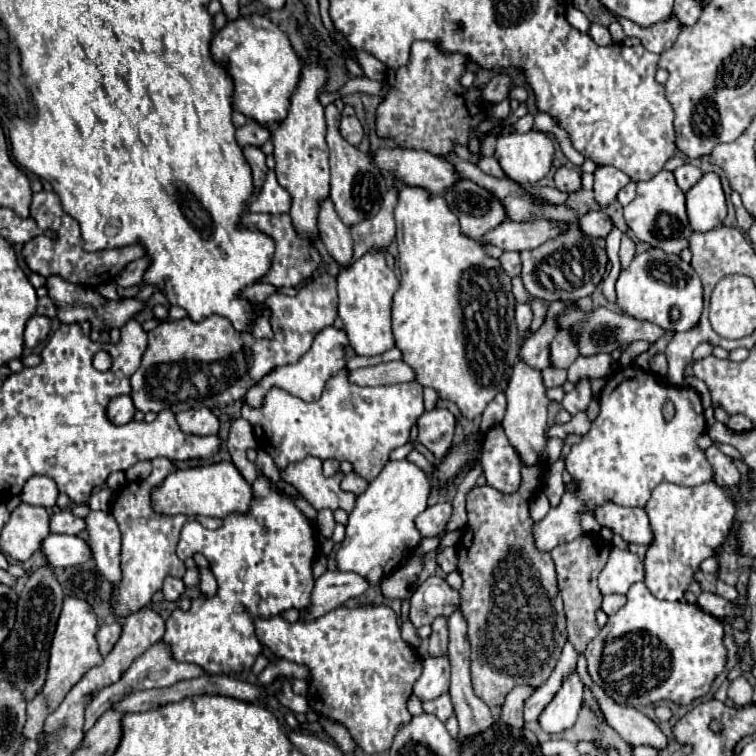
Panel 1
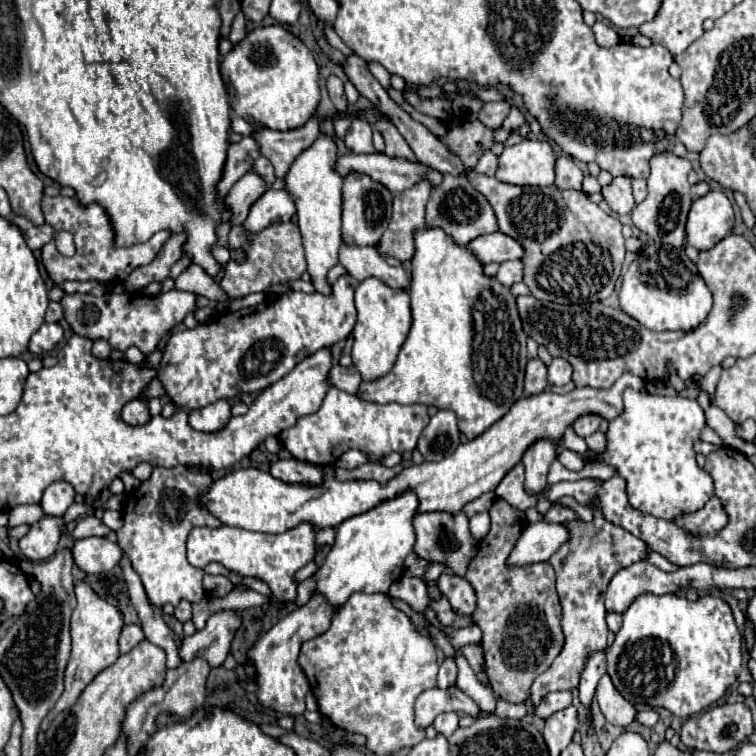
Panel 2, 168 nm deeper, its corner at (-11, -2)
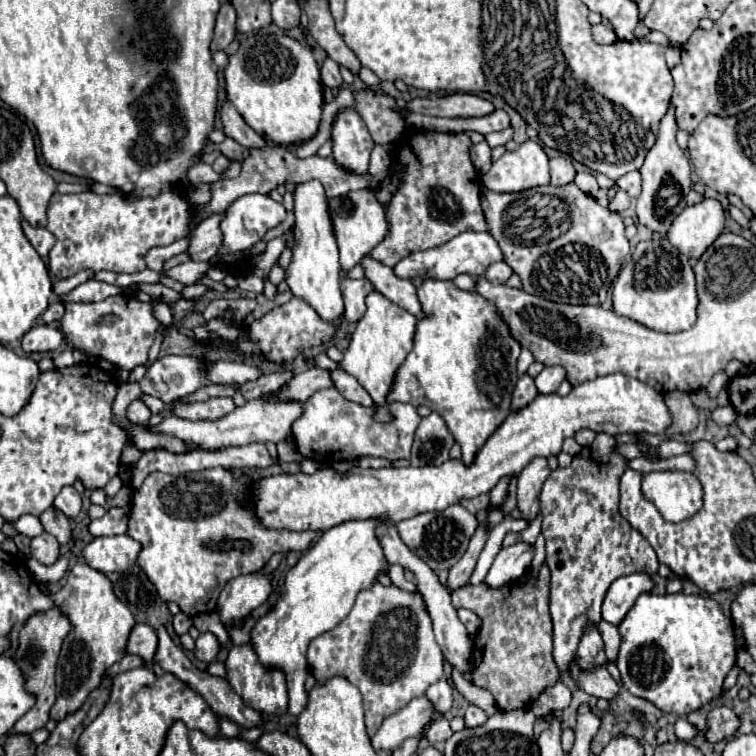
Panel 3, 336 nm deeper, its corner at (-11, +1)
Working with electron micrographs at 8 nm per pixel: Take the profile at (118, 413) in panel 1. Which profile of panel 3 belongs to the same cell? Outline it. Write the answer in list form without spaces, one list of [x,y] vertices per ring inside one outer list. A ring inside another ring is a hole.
[[[133,400],[127,408],[127,420],[137,426],[147,426],[151,418],[151,410],[143,404],[143,400]]]

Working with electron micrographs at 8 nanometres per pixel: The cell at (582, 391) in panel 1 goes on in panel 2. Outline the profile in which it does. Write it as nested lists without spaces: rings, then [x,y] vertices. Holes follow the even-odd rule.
[[[583,415],[583,417],[579,417],[575,423],[573,423],[573,429],[575,429],[575,433],[579,435],[579,437],[589,437],[589,435],[593,435],[597,429],[599,429],[599,417],[597,415]]]

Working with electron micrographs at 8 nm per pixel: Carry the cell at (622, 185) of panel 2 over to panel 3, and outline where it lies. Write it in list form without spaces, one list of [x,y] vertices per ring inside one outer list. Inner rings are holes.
[[[617,192],[615,194],[615,198],[611,200],[611,204],[609,204],[609,208],[611,210],[615,210],[615,212],[621,212],[621,210],[627,210],[629,208],[629,196],[625,194],[625,192]]]

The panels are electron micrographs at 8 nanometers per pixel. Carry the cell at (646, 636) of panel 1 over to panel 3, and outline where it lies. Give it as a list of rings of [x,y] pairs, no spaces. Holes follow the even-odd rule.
[[[641,594],[633,608],[623,618],[623,630],[619,624],[621,646],[617,654],[617,668],[621,672],[621,686],[633,696],[653,702],[659,710],[669,714],[689,714],[707,706],[723,690],[723,682],[737,660],[733,622],[723,614],[717,600],[703,594]]]

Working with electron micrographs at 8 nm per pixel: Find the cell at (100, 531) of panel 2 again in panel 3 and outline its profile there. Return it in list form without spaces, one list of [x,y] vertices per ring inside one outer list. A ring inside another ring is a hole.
[[[111,508],[103,518],[91,520],[89,524],[91,536],[117,536],[127,532],[127,510]]]

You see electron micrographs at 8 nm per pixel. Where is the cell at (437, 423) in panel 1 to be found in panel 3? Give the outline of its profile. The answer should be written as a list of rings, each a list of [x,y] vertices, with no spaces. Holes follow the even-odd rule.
[[[431,412],[421,420],[415,442],[411,450],[411,466],[427,466],[427,464],[443,464],[449,460],[449,450],[455,444],[453,434],[449,432],[445,420]]]

